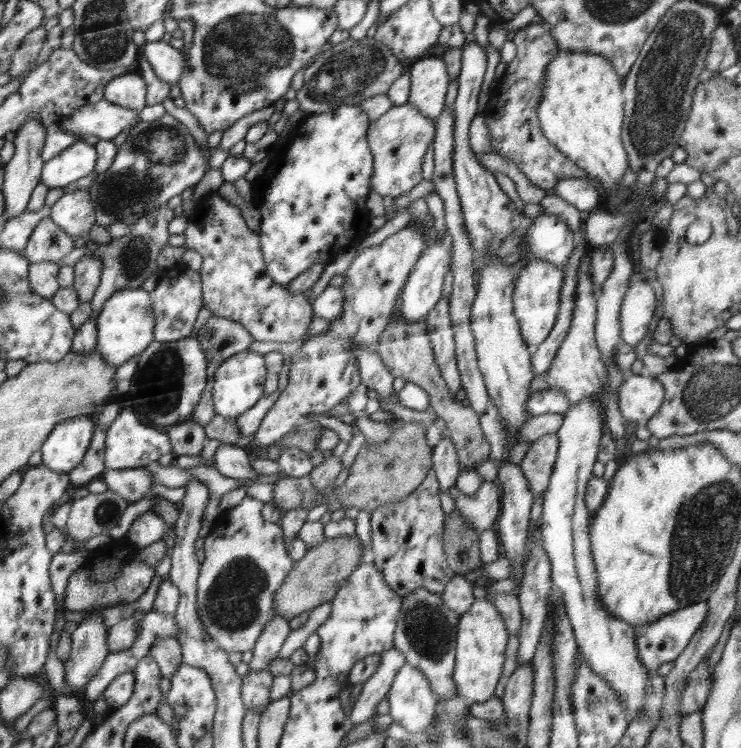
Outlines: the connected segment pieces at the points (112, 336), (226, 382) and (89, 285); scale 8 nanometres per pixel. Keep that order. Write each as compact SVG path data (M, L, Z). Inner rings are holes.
M142 287L122 288L122 290L112 294L104 303L95 321L97 322L97 346L95 352L100 354L110 366L122 366L128 358L132 358L136 354L140 355L140 352L145 353L148 349L148 344L154 342L155 316L153 306L149 292Z
M240 352L222 362L214 374L212 386L212 401L214 413L225 418L233 418L242 415L252 408L262 395L265 394L265 380L268 374L264 356L256 352Z
M101 256L82 257L73 266L75 274L73 287L81 302L90 301L101 279L103 262Z

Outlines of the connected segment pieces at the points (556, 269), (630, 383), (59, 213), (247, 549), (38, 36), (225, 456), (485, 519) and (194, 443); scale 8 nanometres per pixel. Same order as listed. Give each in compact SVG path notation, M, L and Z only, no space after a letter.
M534 258L517 274L513 290L513 311L519 322L522 339L532 350L544 342L556 322L563 278L561 267Z
M628 374L616 394L620 415L625 422L648 421L657 414L665 391L657 379Z
M88 188L75 189L73 192L64 193L57 202L50 208L49 217L60 227L65 230L74 239L80 237L88 237L88 230L94 224L94 204L90 202L90 194Z
M246 495L239 503L224 508L222 521L216 533L204 540L205 558L197 578L197 614L209 638L226 652L244 653L252 650L273 612L273 598L295 561L288 554L283 532L278 522L262 518L264 502Z
M42 24L25 38L24 44L14 53L12 66L9 69L11 79L29 72L35 66L47 34Z
M221 444L215 452L215 467L221 476L238 480L238 482L252 482L262 475L257 474L250 466L250 458L248 457L244 447L236 445Z
M484 481L472 495L455 498L455 508L478 532L491 528L501 510L502 491L497 482Z
M185 421L168 428L168 438L171 442L171 452L178 456L198 456L203 449L204 439L207 437L204 427L198 423Z

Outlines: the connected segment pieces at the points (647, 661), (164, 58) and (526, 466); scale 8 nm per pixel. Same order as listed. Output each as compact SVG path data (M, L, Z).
M706 601L697 602L660 617L660 619L654 620L654 623L646 623L646 625L633 628L638 656L644 668L646 668L649 678L657 674L658 667L661 664L672 662L688 646L690 639L702 627L708 609L709 606Z
M157 40L146 43L142 53L156 76L164 83L172 85L180 80L186 64L181 51L166 42Z
M556 433L542 435L530 446L519 467L528 481L530 491L536 496L543 496L548 489L550 476L554 471L559 447Z

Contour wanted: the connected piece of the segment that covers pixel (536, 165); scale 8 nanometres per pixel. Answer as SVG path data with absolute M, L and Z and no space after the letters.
M538 20L531 22L529 25L518 29L512 42L516 44L516 57L506 66L504 74L498 78L497 86L489 93L487 105L482 114L486 118L486 124L490 129L489 138L493 149L500 151L504 156L510 159L518 168L519 171L528 180L542 189L551 189L556 186L559 180L563 178L583 178L594 182L598 186L599 181L593 180L587 176L587 172L578 168L567 156L564 156L556 146L544 137L544 133L537 117L537 108L541 101L543 91L543 78L545 78L545 70L552 62L552 59L557 53L556 41L550 36L549 25L539 22Z

